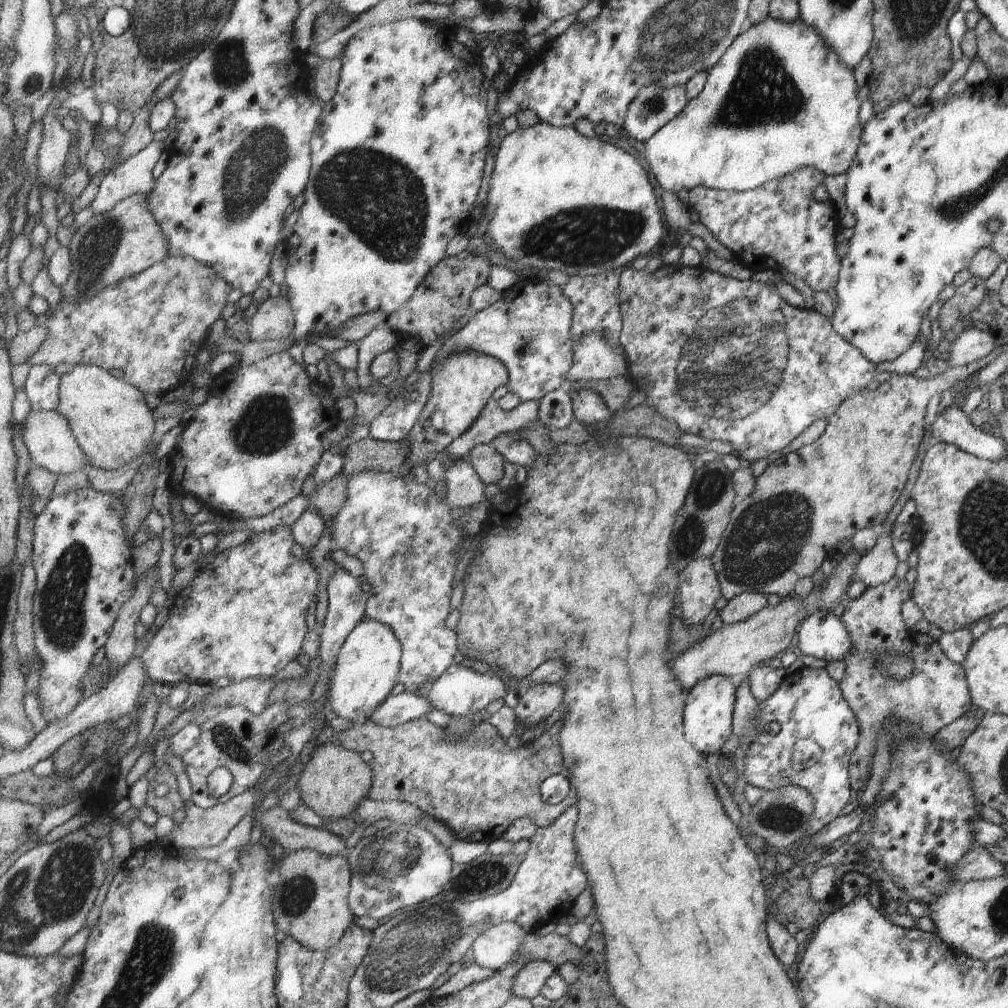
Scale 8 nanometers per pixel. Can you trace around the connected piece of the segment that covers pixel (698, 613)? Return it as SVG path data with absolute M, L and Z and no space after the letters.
M710 559L693 560L681 574L681 617L687 626L701 626L703 618L713 610L713 602L719 596Z

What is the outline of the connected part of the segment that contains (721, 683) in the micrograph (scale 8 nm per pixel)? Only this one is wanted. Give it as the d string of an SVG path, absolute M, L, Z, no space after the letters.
M721 675L707 676L697 682L697 686L687 693L688 707L685 708L685 732L689 732L689 740L697 744L700 752L717 754L724 746L725 740L732 734L733 702L736 702L736 692L729 682L729 677Z

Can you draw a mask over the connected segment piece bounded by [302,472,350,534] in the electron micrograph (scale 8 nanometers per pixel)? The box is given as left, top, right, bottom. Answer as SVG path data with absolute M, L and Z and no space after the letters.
M344 472L335 476L325 486L317 486L314 476L309 476L305 481L303 496L309 498L311 509L321 515L326 524L329 524L329 532L333 532L335 520L341 514L341 508L345 508L345 500L349 500L349 476Z

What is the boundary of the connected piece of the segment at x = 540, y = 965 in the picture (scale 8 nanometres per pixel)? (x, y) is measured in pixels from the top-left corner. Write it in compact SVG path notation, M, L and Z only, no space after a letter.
M536 960L528 962L523 966L521 972L517 972L513 994L515 997L531 1000L542 994L543 987L547 980L555 974L558 967L553 962Z

